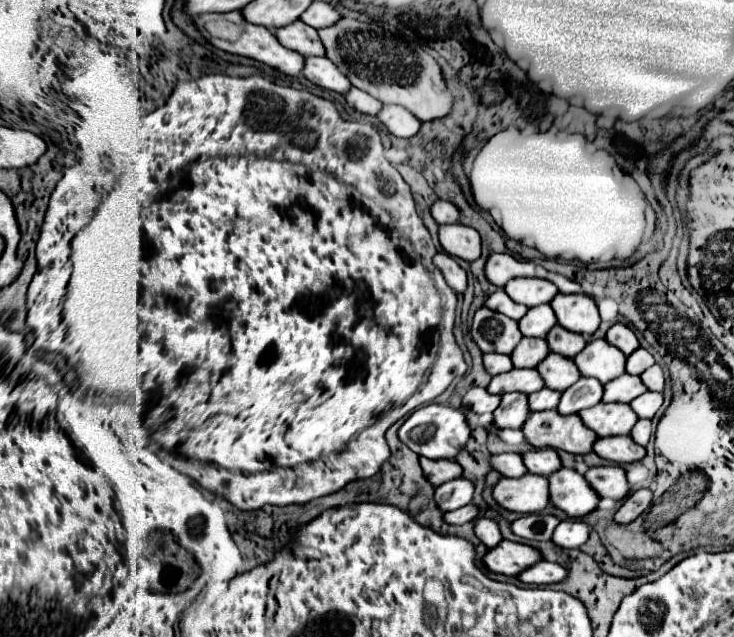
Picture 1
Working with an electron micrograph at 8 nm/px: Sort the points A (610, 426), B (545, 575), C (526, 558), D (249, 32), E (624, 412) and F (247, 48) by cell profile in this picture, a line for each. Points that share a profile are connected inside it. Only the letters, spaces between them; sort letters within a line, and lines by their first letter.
A E
B
C
D F

